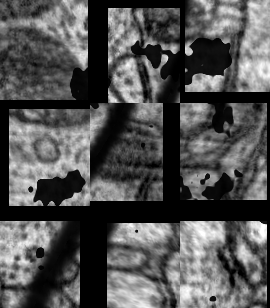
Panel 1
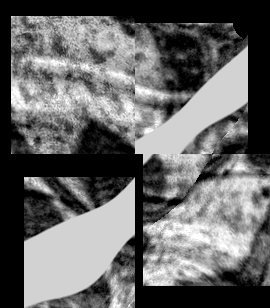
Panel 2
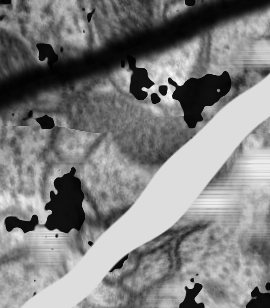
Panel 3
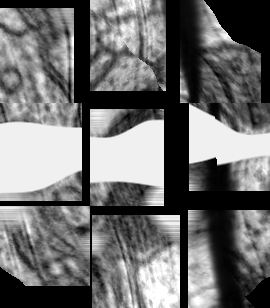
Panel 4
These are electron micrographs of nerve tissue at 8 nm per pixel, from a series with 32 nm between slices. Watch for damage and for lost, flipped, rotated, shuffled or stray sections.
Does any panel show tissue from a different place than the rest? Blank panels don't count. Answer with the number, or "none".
2

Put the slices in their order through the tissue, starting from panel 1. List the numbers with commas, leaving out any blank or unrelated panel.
1, 3, 4

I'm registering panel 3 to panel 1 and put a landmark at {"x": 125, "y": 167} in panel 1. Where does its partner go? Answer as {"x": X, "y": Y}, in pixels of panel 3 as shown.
{"x": 160, "y": 150}

